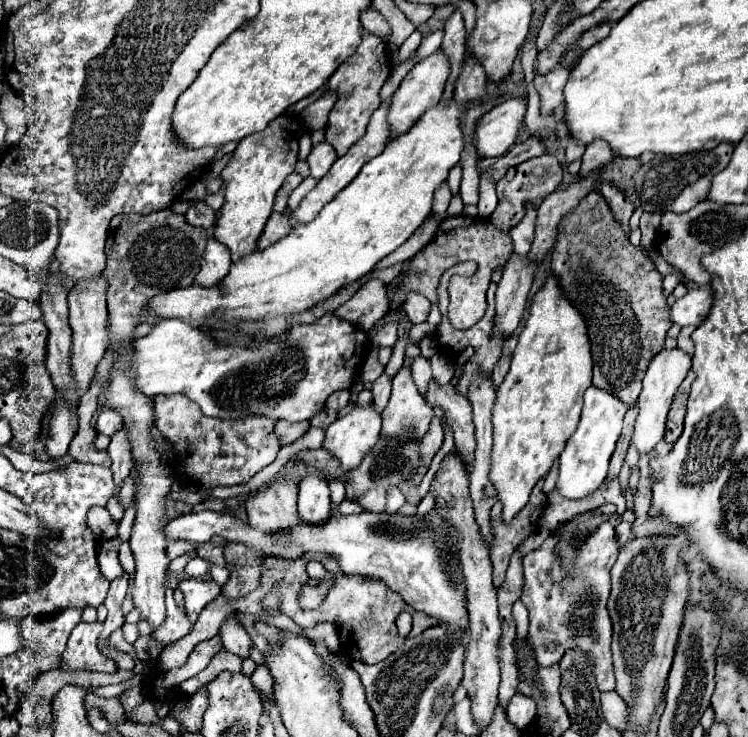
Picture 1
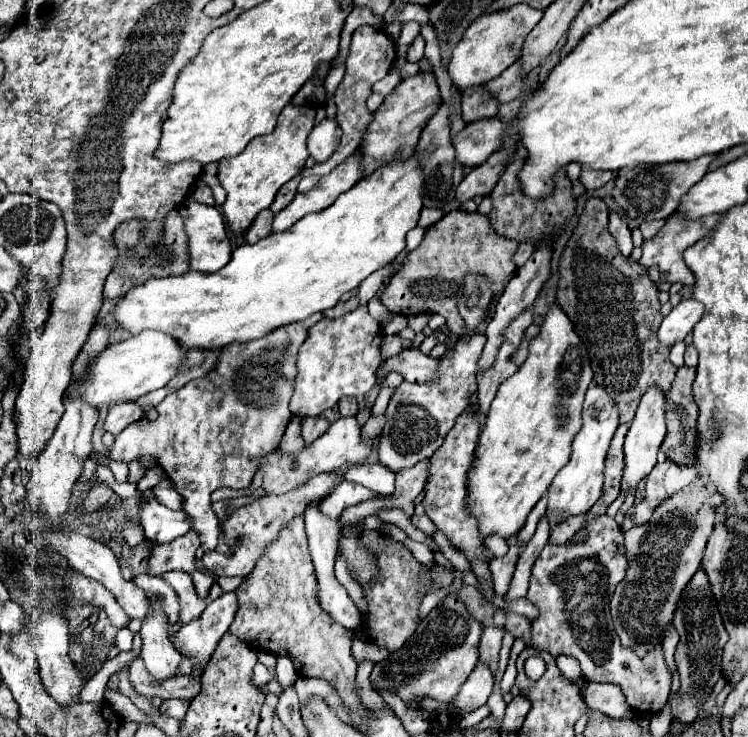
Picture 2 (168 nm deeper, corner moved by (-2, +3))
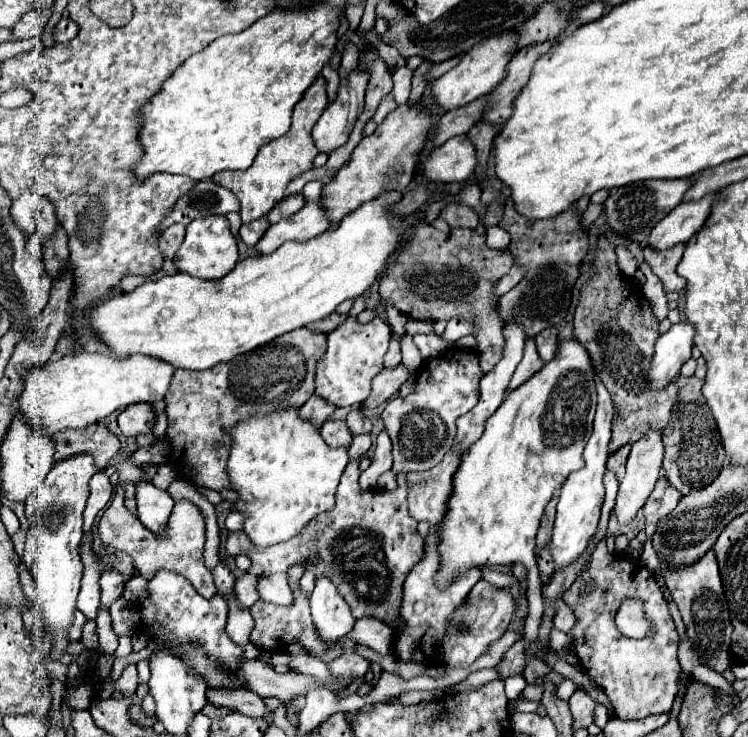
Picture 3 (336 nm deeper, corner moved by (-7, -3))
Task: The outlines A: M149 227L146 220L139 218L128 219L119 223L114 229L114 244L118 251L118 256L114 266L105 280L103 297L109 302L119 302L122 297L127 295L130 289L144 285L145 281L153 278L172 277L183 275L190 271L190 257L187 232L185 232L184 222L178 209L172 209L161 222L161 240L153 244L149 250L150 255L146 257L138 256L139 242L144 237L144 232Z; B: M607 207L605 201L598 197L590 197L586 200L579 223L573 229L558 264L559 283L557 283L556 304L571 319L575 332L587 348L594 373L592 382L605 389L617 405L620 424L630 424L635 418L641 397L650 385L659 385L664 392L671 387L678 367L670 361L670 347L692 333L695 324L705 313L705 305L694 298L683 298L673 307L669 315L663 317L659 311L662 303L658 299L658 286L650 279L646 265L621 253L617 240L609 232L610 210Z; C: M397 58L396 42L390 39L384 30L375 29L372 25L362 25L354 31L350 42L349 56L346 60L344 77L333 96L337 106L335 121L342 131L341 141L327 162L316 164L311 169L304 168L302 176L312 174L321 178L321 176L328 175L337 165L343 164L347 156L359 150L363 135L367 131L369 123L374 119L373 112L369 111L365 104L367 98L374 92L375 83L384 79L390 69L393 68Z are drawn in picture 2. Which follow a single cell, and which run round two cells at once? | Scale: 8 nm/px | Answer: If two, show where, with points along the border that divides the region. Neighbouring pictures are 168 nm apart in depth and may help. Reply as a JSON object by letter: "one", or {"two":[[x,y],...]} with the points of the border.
{"A":"one","B":{"two":[[664,317],[658,326],[656,335],[658,340],[669,348]]},"C":"one"}

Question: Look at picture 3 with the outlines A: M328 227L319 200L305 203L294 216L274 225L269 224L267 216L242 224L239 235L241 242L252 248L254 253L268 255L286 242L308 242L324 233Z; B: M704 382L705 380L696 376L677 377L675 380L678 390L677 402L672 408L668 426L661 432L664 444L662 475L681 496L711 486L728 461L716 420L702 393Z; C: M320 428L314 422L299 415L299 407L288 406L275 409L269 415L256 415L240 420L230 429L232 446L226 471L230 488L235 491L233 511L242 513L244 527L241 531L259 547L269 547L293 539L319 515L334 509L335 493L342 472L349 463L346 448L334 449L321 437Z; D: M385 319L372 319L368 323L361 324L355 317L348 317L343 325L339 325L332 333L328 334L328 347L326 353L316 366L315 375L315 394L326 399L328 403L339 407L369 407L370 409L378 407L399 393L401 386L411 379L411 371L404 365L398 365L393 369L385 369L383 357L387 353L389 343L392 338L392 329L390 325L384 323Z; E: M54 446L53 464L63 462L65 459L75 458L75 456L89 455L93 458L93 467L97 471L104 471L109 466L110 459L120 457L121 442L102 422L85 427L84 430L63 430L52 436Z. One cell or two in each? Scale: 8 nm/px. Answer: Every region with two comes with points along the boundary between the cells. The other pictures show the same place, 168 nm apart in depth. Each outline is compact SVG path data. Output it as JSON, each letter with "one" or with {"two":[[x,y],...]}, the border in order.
{"A":{"two":[[269,224],[263,235],[254,244],[253,249]]},"B":"one","C":"one","D":{"two":[[384,368],[371,381],[368,395],[362,403],[363,406]]},"E":"one"}

